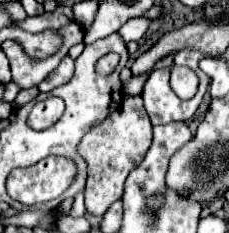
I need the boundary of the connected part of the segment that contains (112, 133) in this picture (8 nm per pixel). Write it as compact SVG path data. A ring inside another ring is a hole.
M141 96L125 98L121 108L111 112L101 124L93 126L81 138L77 152L87 162L87 188L84 192L84 202L90 213L102 217L109 210L109 206L121 198L125 180L129 172L137 168L137 164L141 164L141 160L145 158L145 152L151 146L151 138L153 138L153 126L143 108Z

